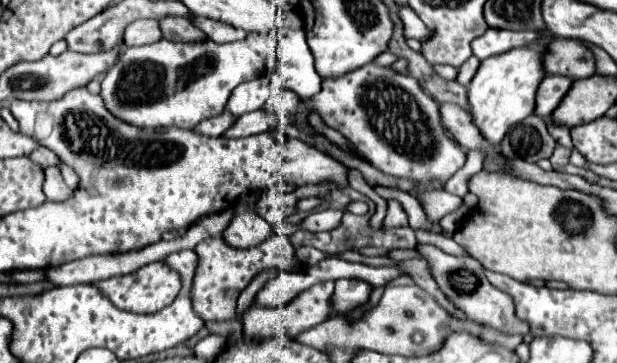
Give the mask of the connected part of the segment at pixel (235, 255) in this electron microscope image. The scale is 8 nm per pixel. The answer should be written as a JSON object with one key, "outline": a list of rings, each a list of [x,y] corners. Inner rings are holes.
{"outline":[[[270,235],[268,239],[264,239],[260,245],[248,247],[248,249],[236,249],[230,247],[224,237],[208,237],[204,241],[200,241],[196,245],[196,253],[200,257],[200,267],[196,269],[196,277],[194,277],[194,287],[192,287],[192,303],[196,313],[204,319],[204,321],[226,321],[226,319],[234,319],[234,311],[236,311],[236,299],[238,295],[250,285],[250,281],[268,269],[280,269],[280,271],[298,271],[298,263],[296,263],[296,255],[294,255],[294,247],[288,239],[278,237],[278,235]]]}

